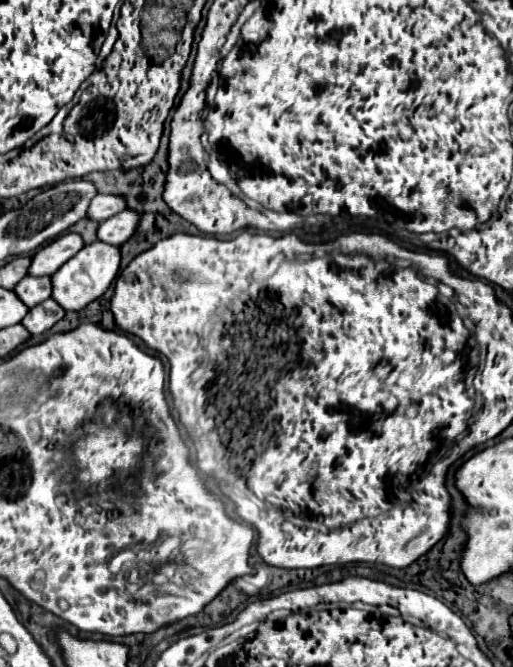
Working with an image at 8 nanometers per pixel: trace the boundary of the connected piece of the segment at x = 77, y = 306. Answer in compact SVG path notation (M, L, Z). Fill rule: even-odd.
M94 241L84 245L64 267L60 267L52 275L52 297L66 309L66 311L80 311L94 299L102 297L104 291L110 287L114 277L120 269L120 249L102 241Z

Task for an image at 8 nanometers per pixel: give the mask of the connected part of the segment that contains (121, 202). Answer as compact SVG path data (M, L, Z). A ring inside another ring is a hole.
M96 195L96 199L92 199L92 207L88 209L88 217L102 223L108 217L112 217L124 209L126 209L124 195Z

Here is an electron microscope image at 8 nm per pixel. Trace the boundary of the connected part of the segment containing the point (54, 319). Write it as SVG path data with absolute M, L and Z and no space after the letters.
M48 299L36 307L32 307L28 311L28 315L22 319L24 327L28 327L28 331L32 335L40 335L48 329L52 329L62 317L64 317L64 309L54 301L54 299Z

